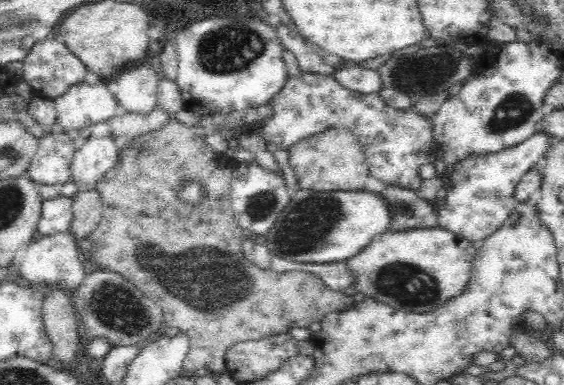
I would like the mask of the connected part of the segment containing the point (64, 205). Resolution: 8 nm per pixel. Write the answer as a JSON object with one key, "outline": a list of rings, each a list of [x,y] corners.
{"outline":[[[58,197],[46,200],[43,202],[42,219],[38,225],[39,236],[52,236],[69,232],[73,219],[72,199]]]}

